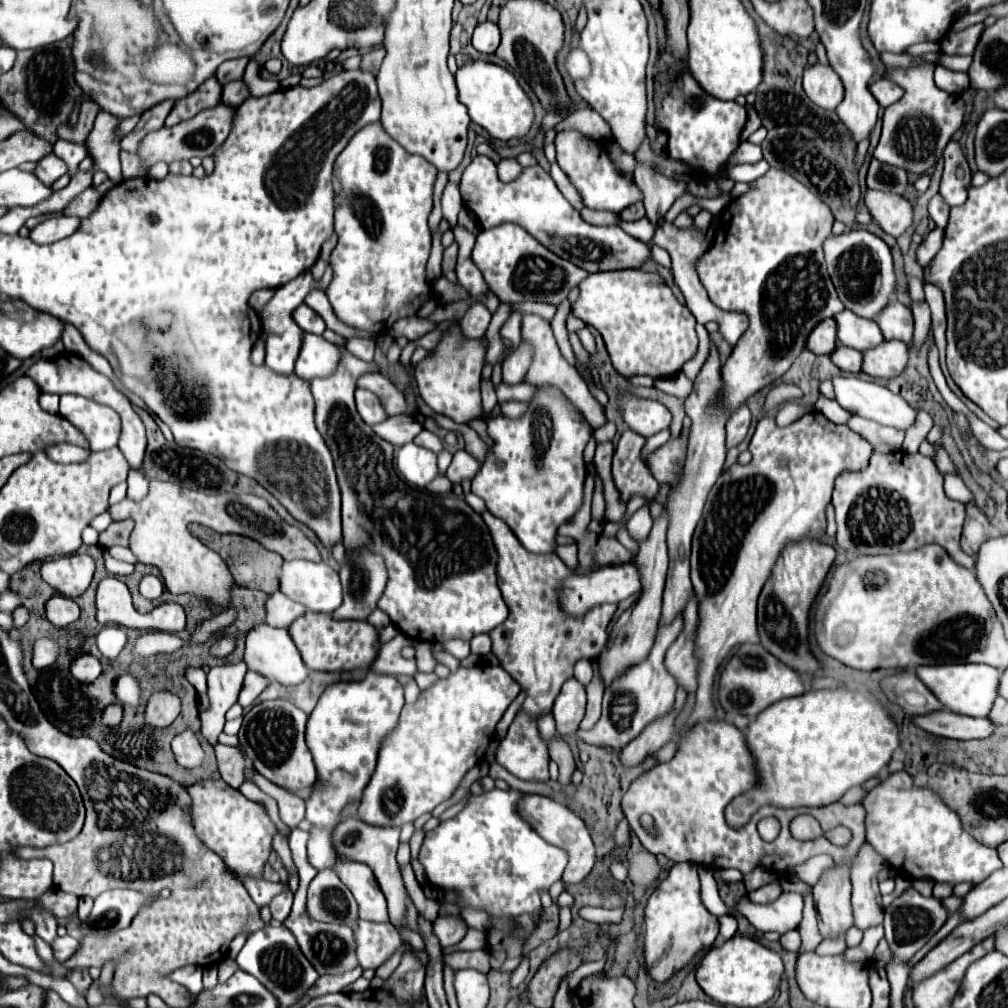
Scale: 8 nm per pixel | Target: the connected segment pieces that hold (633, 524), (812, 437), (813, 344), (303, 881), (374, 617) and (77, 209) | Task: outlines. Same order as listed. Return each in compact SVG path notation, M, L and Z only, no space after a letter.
M643 506L641 510L637 510L637 512L629 518L629 522L627 522L627 532L629 532L629 536L631 536L637 544L641 544L641 542L647 540L651 526L653 526L651 514L649 514L649 510Z
M811 412L799 418L797 422L779 428L773 416L759 420L757 430L751 438L749 450L753 460L747 466L733 464L727 468L715 482L709 492L703 516L693 534L693 552L691 552L691 582L699 598L699 630L697 630L697 656L699 656L699 688L695 712L689 718L687 726L693 726L701 720L713 718L711 704L711 686L715 672L723 658L733 646L745 642L759 642L757 634L757 598L765 580L769 578L781 550L787 544L793 544L801 538L821 540L825 536L827 518L825 508L831 502L831 492L835 478L843 472L857 472L869 466L871 444L855 434L847 426L837 426L827 420L821 412Z
M825 318L811 330L811 334L807 336L805 348L811 350L813 354L829 354L835 348L835 340L837 340L835 320Z
M295 828L289 836L289 846L293 852L293 860L297 864L299 875L299 886L297 894L295 894L295 902L293 902L293 910L289 914L289 918L285 920L285 926L289 926L289 930L295 934L301 952L309 958L309 962L313 964L313 968L323 976L323 974L343 974L347 970L353 970L359 966L359 960L355 956L355 936L353 930L345 924L325 924L325 922L317 922L313 920L307 910L305 910L305 902L307 902L307 888L310 882L317 874L317 870L307 864L307 840L309 840L309 832L303 832L299 828Z
M377 608L377 610L367 618L367 622L369 622L369 624L373 624L375 628L385 628L385 626L389 626L389 624L391 624L389 616L387 616L385 612L381 612L379 608Z
M91 186L73 198L73 216L89 216L89 212L99 204L101 194Z

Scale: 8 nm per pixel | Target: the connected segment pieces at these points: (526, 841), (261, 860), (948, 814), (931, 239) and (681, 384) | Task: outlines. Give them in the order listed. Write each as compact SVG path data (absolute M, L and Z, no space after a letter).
M493 788L491 792L485 792L481 796L469 796L469 804L463 812L459 812L455 818L445 820L437 826L437 830L431 830L425 834L419 860L425 866L427 878L437 888L447 888L459 892L457 906L471 906L471 908L483 908L489 914L501 916L501 914L525 914L525 912L539 912L541 910L541 890L549 888L555 880L561 878L567 856L559 848L547 844L519 814L517 814L517 802L521 798L519 790L499 790Z
M201 780L187 786L187 792L191 796L191 826L199 840L223 858L229 870L235 870L241 876L259 878L273 850L273 836L277 830L265 806L247 800L239 790L231 788L223 780Z
M891 772L861 800L867 816L867 842L891 864L897 874L907 878L929 876L935 882L975 882L979 884L1003 864L997 850L977 842L961 828L957 814L937 800L937 794L915 788L907 772Z
M935 226L933 230L929 230L929 234L923 238L923 242L917 246L917 264L919 266L927 266L933 256L939 252L943 244L943 230L939 226Z
M679 372L679 374L671 376L671 378L657 380L657 382L655 382L655 388L663 390L663 392L667 392L667 394L671 394L671 396L679 396L679 398L685 400L687 394L689 394L691 388L693 388L693 382L687 380L683 372Z

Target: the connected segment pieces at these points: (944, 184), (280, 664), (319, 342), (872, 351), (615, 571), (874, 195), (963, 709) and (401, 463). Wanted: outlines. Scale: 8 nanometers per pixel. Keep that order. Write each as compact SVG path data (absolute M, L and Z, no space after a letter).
M951 140L945 148L945 170L941 180L941 196L949 206L961 206L967 200L967 190L971 184L971 170L963 156L961 144Z
M259 624L259 626L249 630L247 640L245 640L243 662L247 664L247 670L257 672L257 674L261 674L261 676L265 676L269 680L275 680L275 682L283 684L283 686L299 684L309 674L309 668L303 664L301 654L297 650L297 646L293 644L289 632L283 630L283 628L271 628L267 624Z
M305 334L303 348L299 354L299 366L295 366L295 374L313 380L331 376L341 360L341 348L327 342L323 336Z
M883 340L863 352L861 372L873 378L893 378L903 372L909 358L907 344L901 340Z
M625 562L625 564L615 564L615 566L605 566L589 576L569 576L563 582L563 590L561 590L561 606L567 614L571 616L581 616L585 614L589 608L593 608L595 604L617 604L621 600L625 600L631 594L637 594L641 590L641 576L639 576L639 568L635 566L635 562Z
M867 188L863 200L873 220L881 226L883 232L891 234L893 238L901 236L911 226L913 208L903 196Z
M943 664L943 666L917 666L919 680L937 696L943 708L965 716L987 716L993 700L997 698L997 678L1001 672L987 664Z
M413 442L399 448L397 468L405 476L407 482L419 488L425 488L435 476L439 476L437 456L431 450L415 446Z

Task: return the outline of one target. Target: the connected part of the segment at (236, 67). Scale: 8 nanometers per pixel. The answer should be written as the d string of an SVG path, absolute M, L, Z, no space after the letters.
M235 58L235 60L225 60L219 68L217 68L217 80L221 84L227 84L229 80L239 80L243 78L243 70L247 66L249 58Z

